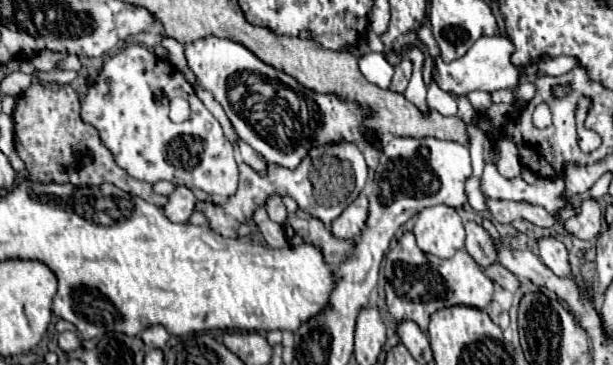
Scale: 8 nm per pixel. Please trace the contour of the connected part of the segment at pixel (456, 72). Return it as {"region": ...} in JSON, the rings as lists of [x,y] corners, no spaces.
{"region":[[[482,36],[462,58],[452,60],[452,62],[444,62],[442,56],[438,56],[434,60],[434,68],[432,68],[432,78],[436,80],[436,84],[448,92],[450,96],[456,98],[458,102],[458,116],[466,122],[466,124],[476,124],[478,122],[478,114],[472,108],[468,94],[474,90],[484,90],[484,92],[496,92],[496,90],[504,90],[504,88],[516,88],[518,86],[518,78],[522,74],[536,74],[536,62],[524,68],[516,68],[510,62],[510,54],[512,54],[514,46],[508,38],[504,36]]]}

